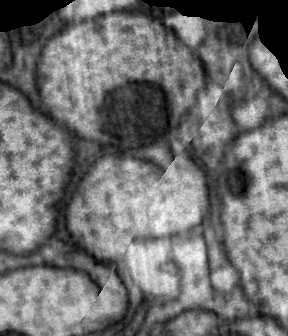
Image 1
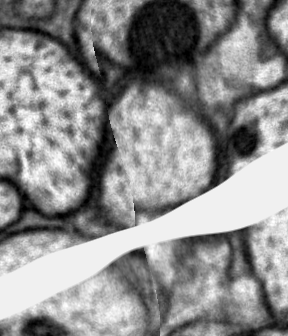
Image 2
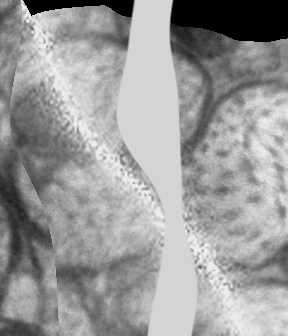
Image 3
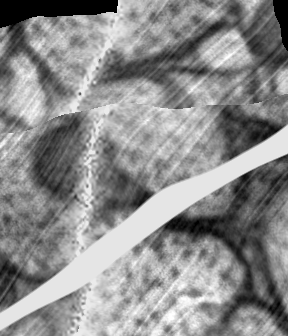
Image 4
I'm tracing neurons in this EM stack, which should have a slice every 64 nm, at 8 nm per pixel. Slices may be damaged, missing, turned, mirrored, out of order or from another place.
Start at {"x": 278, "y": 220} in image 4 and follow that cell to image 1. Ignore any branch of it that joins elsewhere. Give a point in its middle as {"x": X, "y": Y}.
{"x": 45, "y": 315}

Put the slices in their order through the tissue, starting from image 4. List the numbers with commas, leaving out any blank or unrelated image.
4, 3, 2, 1

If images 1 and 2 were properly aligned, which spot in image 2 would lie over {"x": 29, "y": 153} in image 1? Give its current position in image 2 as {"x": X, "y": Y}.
{"x": 63, "y": 101}

